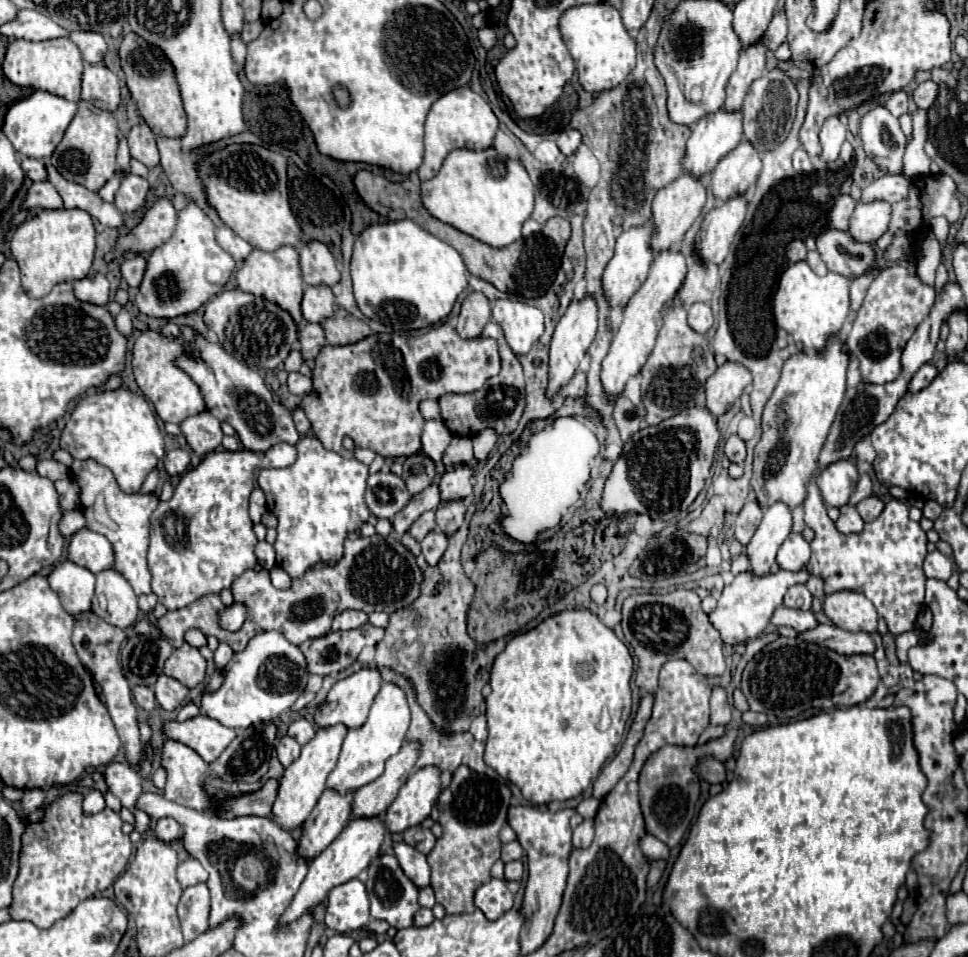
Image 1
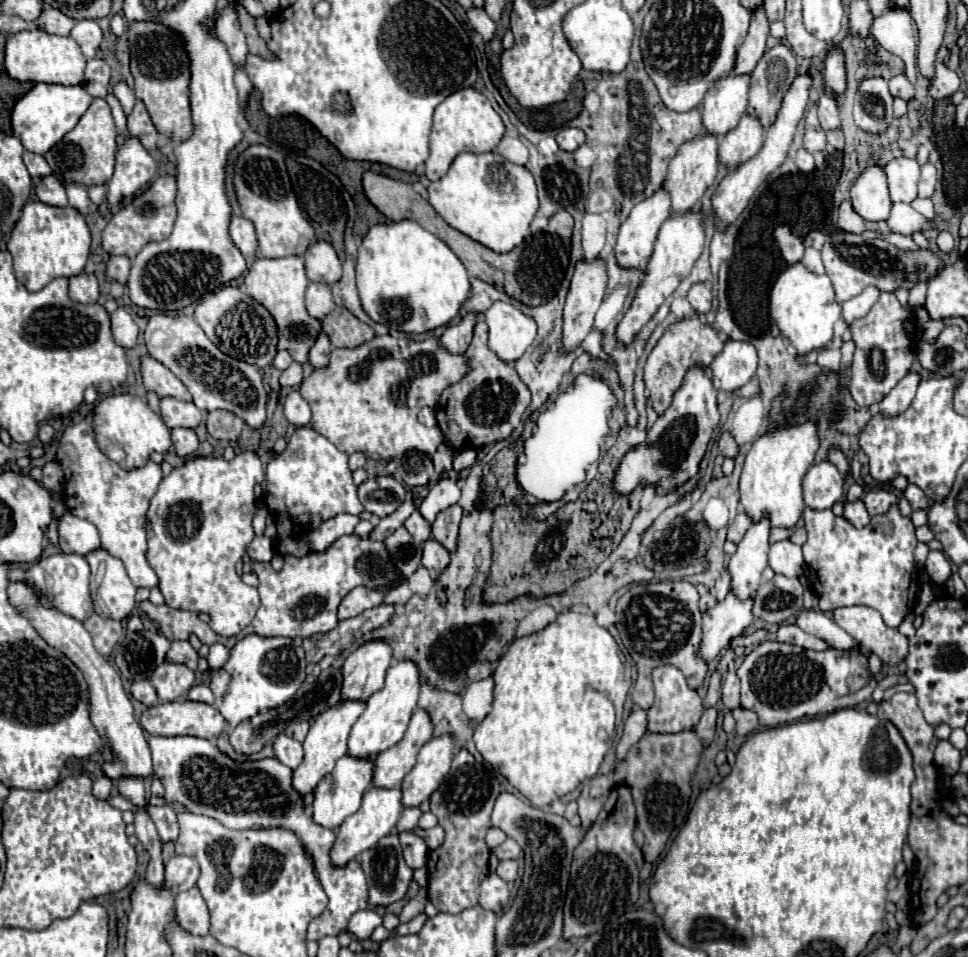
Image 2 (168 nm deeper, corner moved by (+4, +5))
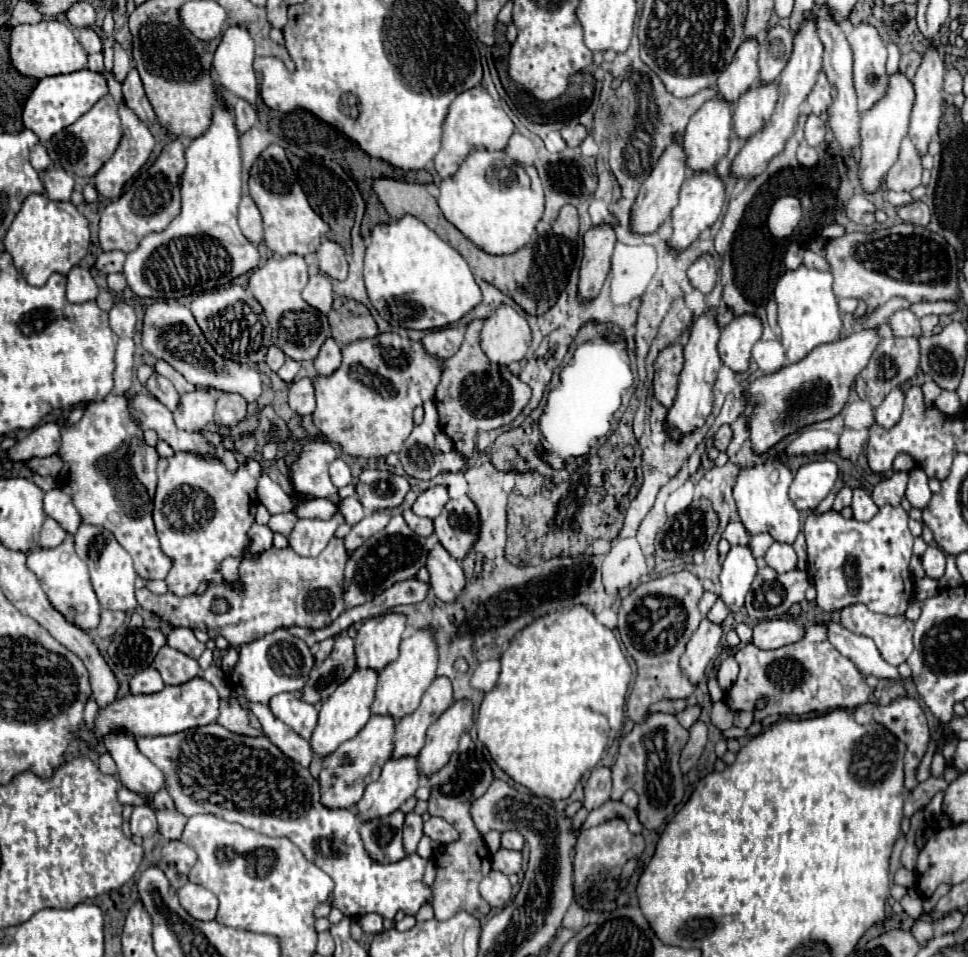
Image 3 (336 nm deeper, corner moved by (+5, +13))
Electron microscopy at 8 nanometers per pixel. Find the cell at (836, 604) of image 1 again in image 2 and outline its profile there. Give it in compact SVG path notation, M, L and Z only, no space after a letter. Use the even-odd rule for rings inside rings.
M838 608L834 610L834 620L888 666L898 666L908 656L908 638L900 634L898 628L886 626L874 608Z

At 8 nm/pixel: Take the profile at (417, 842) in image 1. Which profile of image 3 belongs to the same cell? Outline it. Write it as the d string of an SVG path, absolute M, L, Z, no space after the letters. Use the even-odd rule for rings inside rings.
M429 818L425 822L425 834L437 842L437 844L449 844L449 842L455 842L457 840L457 832L451 824L447 824L443 818Z

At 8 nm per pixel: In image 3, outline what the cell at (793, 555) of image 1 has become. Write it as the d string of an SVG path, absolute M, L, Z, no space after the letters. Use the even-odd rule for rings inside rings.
M773 542L765 554L765 562L767 562L767 566L771 566L777 572L789 572L789 570L797 568L797 552L793 550L791 544Z

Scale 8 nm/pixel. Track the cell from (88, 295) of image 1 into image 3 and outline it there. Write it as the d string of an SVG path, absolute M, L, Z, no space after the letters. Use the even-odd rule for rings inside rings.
M75 266L67 274L67 298L71 302L87 302L97 298L97 284L89 270Z

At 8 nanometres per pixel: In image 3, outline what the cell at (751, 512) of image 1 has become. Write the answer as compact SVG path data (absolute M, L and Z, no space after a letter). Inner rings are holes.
M739 520L727 524L727 528L723 532L723 538L727 538L731 546L735 546L735 544L749 544L749 540L751 540L751 536L747 534L745 526Z

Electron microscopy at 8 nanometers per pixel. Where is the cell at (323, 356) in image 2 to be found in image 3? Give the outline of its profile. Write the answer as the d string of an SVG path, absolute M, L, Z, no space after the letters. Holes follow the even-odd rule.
M327 338L321 346L321 352L315 358L315 370L319 376L333 374L341 364L341 350L333 338Z

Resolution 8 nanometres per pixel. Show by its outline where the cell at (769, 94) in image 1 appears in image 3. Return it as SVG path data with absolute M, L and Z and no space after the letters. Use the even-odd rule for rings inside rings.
M775 26L767 32L759 50L759 82L773 84L793 52L793 32Z

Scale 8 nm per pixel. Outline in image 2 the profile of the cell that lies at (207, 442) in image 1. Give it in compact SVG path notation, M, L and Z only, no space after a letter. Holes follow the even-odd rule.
M172 396L160 398L160 416L168 428L196 428L202 420L202 412L194 404L176 400Z

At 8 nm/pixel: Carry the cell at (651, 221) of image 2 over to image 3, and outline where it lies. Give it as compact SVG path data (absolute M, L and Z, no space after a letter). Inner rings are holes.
M675 142L673 146L669 146L663 156L659 158L657 166L653 168L653 172L647 176L647 180L641 184L641 190L637 194L637 200L633 204L633 212L631 212L631 232L635 234L653 234L659 230L659 226L669 218L673 206L677 204L677 194L679 188L683 184L687 176L687 168L685 168L685 154L679 142Z

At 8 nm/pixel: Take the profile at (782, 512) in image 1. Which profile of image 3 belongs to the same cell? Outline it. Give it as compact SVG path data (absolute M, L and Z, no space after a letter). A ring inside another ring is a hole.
M731 546L727 558L723 560L721 570L721 600L727 604L731 612L743 608L747 590L757 574L755 556L749 546Z

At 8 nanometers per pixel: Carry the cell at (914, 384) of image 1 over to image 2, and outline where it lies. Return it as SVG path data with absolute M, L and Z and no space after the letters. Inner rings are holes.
M910 372L908 376L904 376L898 382L898 386L878 404L878 412L882 416L898 416L898 414L902 414L912 404L918 382L920 382L920 374Z

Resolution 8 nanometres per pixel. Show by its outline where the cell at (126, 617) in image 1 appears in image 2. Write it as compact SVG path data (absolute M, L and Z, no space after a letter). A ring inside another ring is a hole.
M104 548L88 552L84 558L90 562L90 566L94 566L94 562L104 562L106 570L98 586L98 597L106 606L108 618L124 620L136 606L136 586L130 582L122 560L112 556Z

